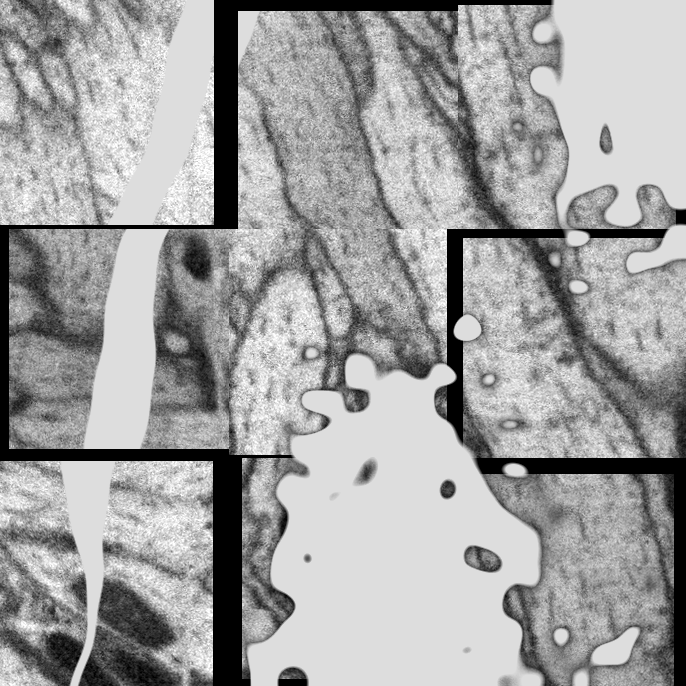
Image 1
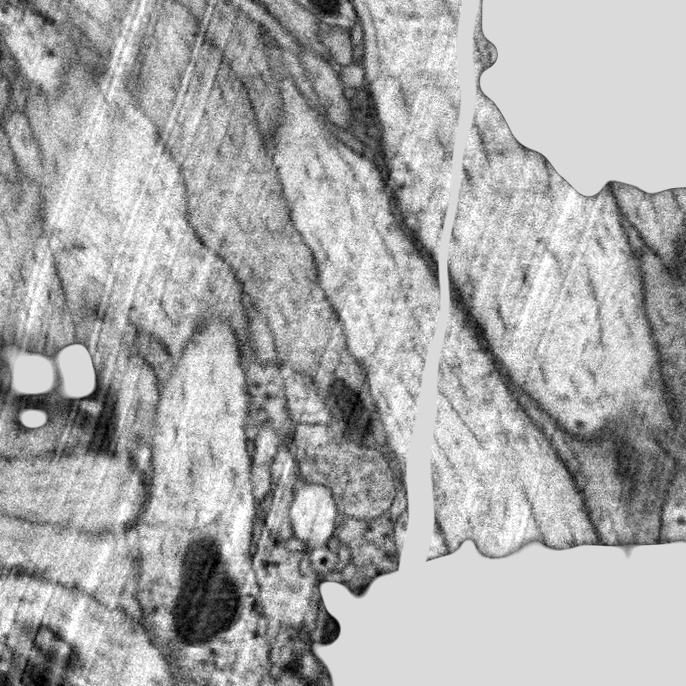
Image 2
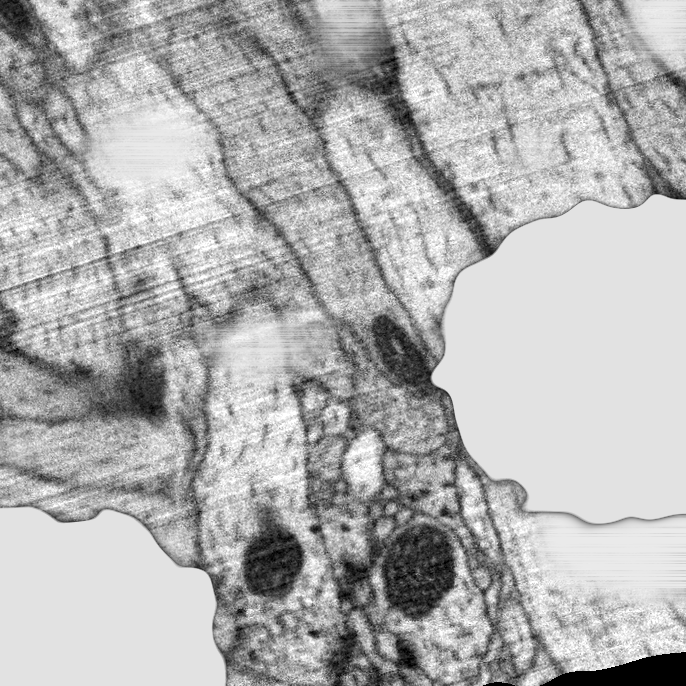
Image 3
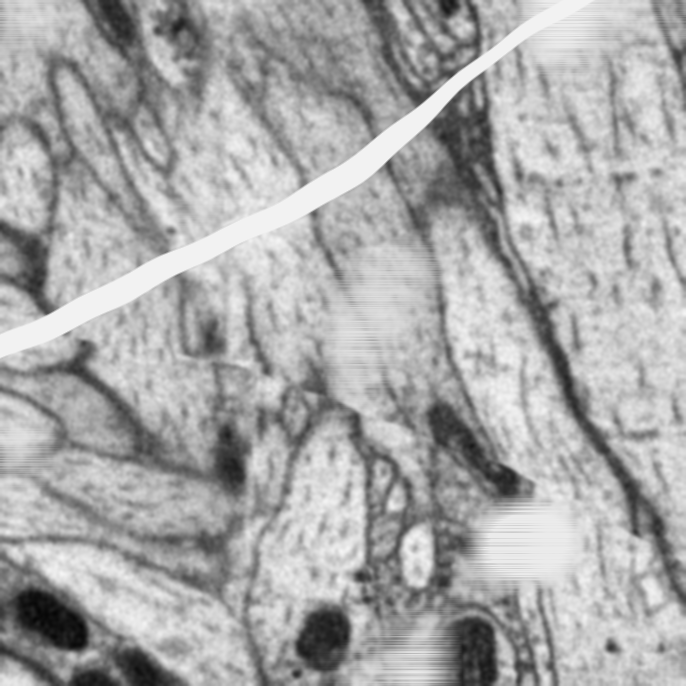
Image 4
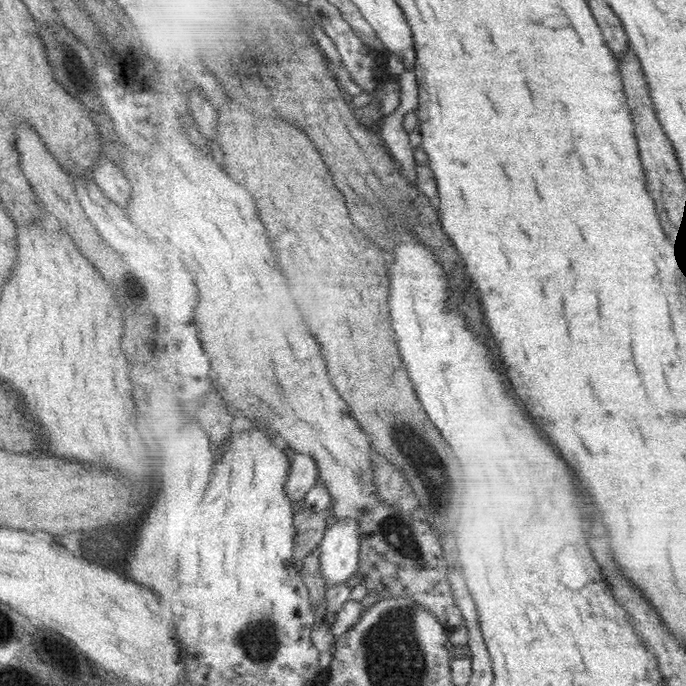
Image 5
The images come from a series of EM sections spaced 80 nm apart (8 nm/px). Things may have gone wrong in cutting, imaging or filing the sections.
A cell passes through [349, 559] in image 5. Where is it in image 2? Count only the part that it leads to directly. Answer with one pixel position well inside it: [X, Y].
[315, 514]

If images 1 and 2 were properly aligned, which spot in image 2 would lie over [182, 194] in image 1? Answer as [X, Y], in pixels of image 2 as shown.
[101, 231]

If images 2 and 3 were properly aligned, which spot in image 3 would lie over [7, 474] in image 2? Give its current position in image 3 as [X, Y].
[59, 435]

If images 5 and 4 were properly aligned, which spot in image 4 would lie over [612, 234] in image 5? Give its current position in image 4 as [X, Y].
[674, 256]

